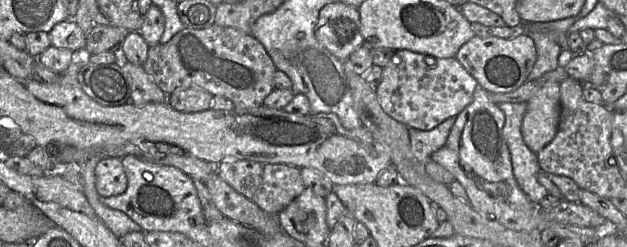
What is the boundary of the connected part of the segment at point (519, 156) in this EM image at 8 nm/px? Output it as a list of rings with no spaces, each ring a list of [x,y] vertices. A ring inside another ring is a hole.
[[[528,102],[497,105],[505,115],[503,137],[509,149],[515,180],[528,199],[538,204],[548,192],[538,181],[540,166],[537,154],[528,148],[522,137],[521,126]]]

